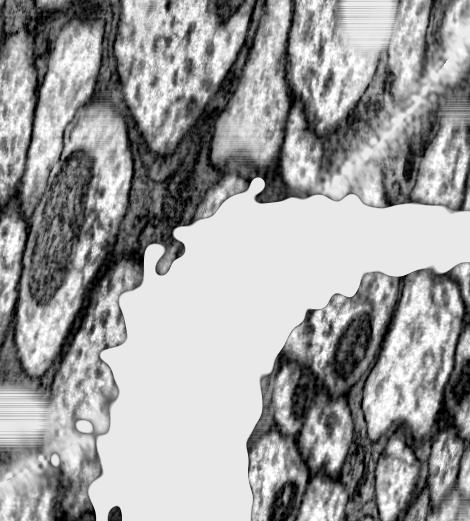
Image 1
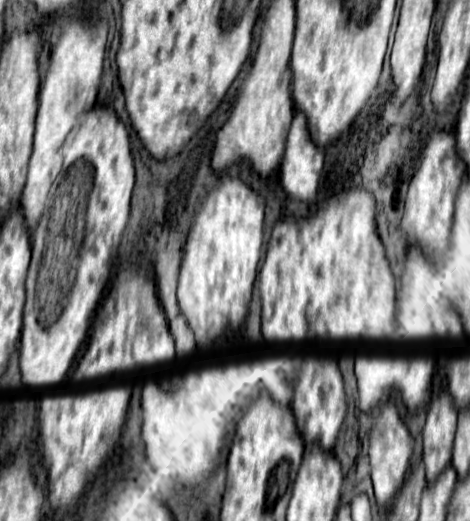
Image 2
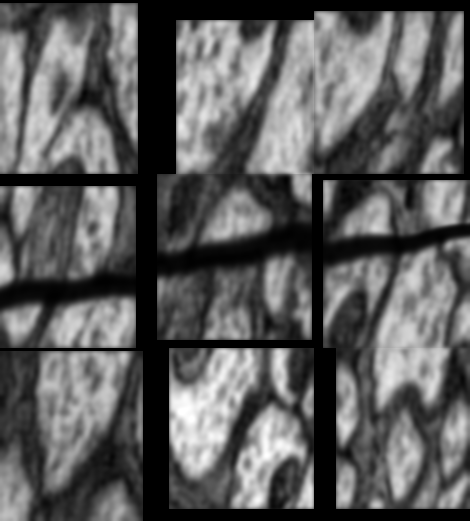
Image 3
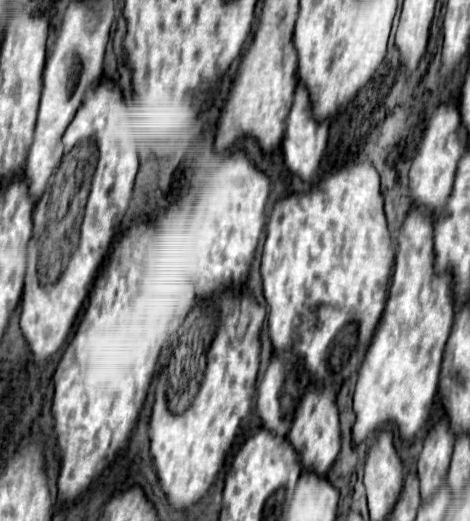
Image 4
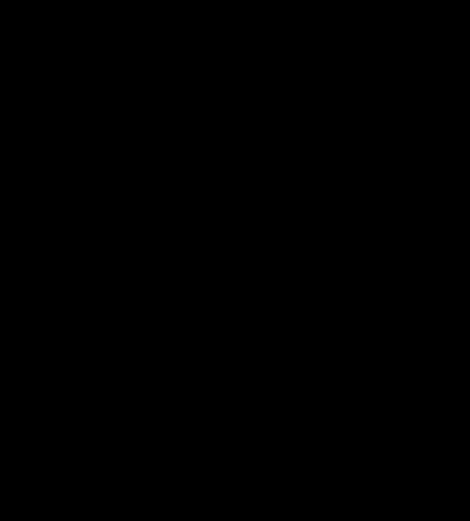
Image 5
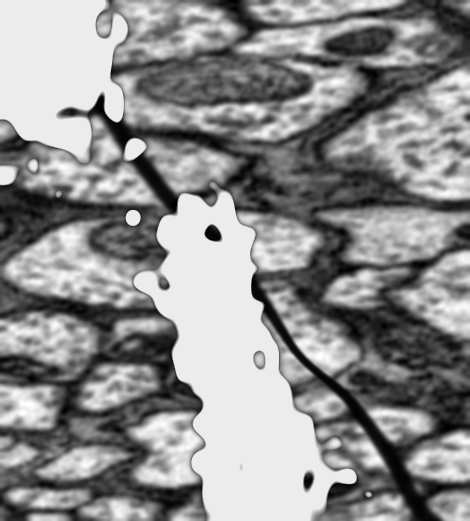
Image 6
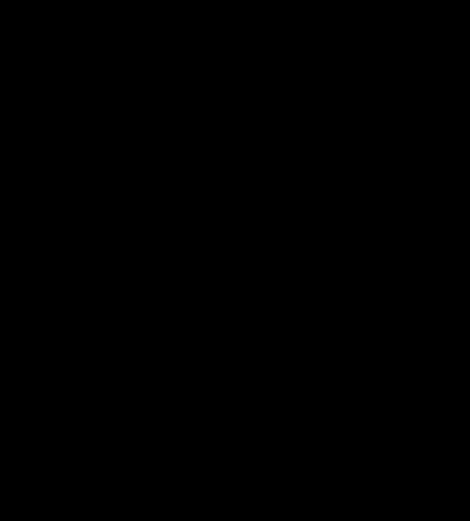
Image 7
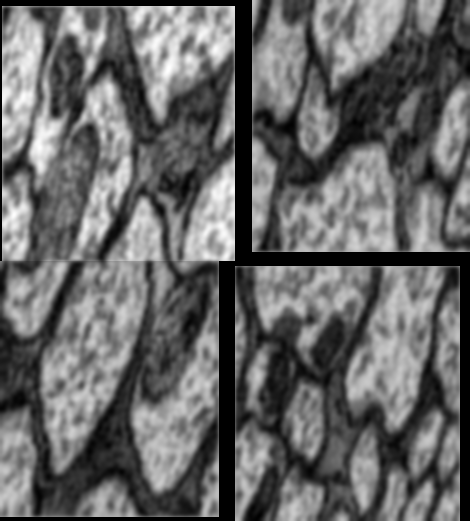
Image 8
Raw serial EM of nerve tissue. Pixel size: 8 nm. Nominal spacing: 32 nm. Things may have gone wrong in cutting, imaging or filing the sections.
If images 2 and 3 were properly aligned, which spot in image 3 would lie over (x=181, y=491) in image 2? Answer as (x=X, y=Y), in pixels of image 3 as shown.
(x=189, y=494)

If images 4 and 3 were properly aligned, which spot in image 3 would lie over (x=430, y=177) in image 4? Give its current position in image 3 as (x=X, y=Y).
(x=441, y=194)

